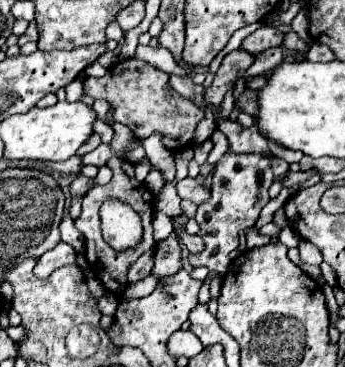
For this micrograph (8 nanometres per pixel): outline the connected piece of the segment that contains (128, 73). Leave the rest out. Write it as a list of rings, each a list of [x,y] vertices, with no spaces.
[[[137,58],[121,60],[119,64],[111,66],[105,76],[85,78],[83,84],[85,94],[89,94],[91,98],[105,98],[113,106],[115,122],[129,126],[139,140],[151,136],[153,132],[159,132],[163,146],[171,152],[191,146],[195,138],[195,128],[205,118],[205,112],[201,108],[171,90],[169,74]]]

